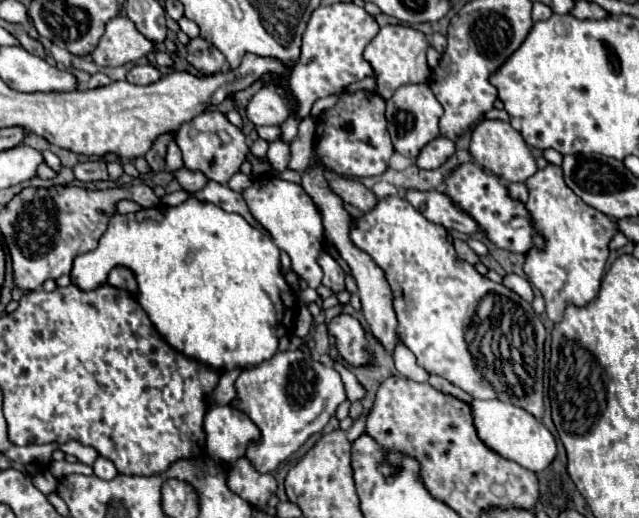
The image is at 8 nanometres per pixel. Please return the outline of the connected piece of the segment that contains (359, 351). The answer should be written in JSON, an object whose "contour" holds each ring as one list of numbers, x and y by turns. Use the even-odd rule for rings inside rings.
{"contour":[[344,313,334,317,328,323,328,335,332,335,336,339,338,353,348,365,358,367,368,361,368,355,364,349,364,345,366,345,364,329,354,317,344,315]]}

